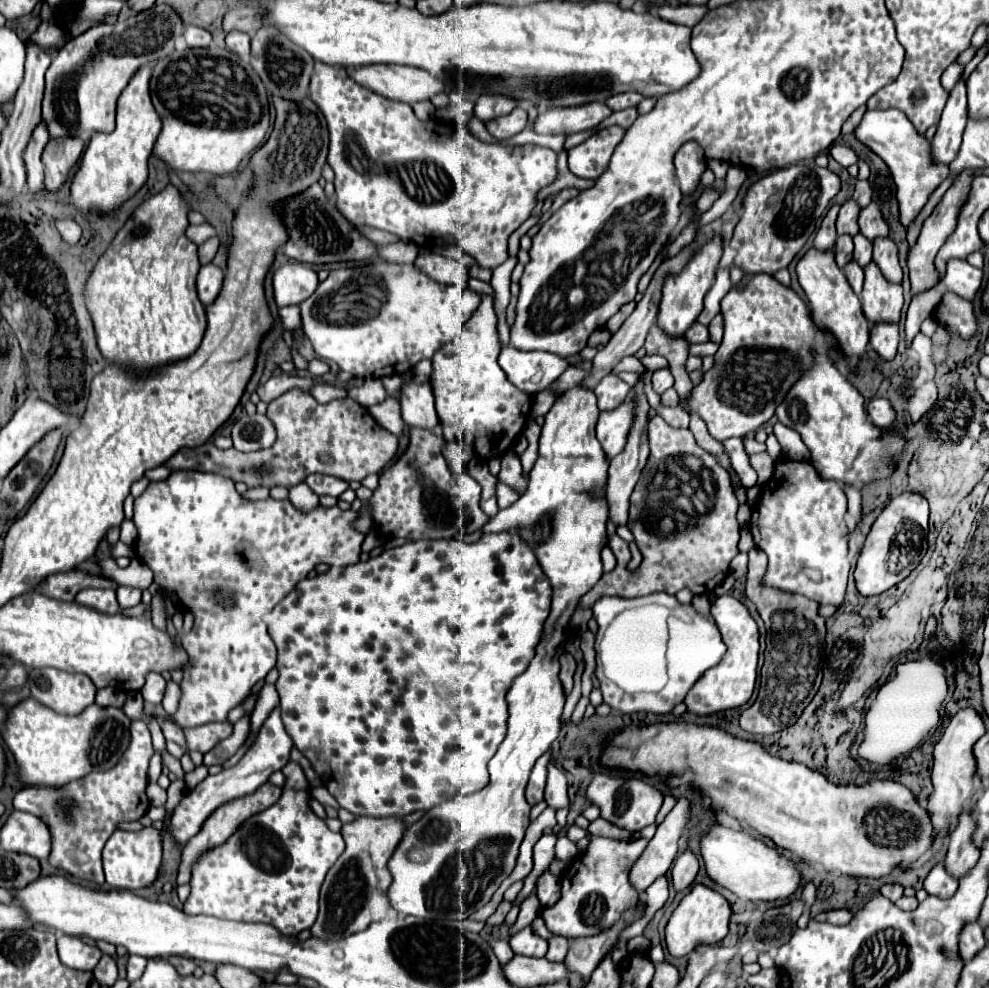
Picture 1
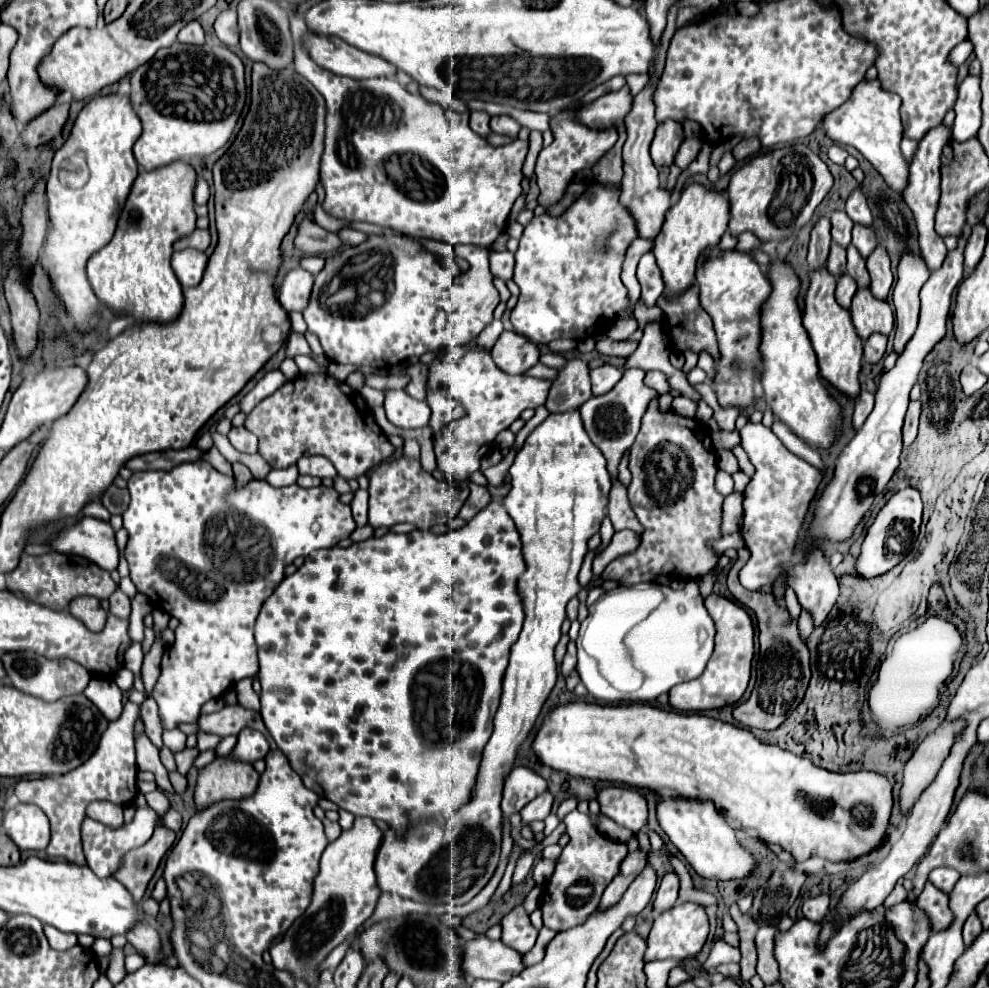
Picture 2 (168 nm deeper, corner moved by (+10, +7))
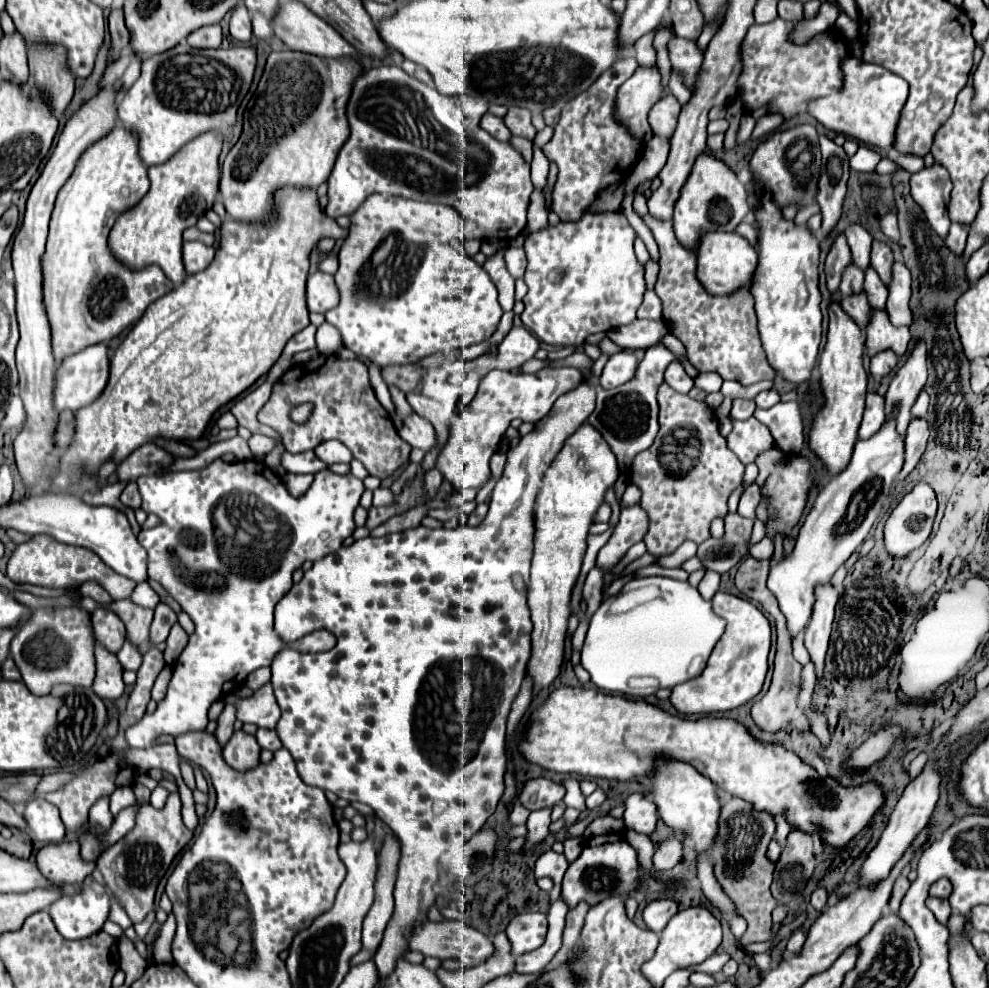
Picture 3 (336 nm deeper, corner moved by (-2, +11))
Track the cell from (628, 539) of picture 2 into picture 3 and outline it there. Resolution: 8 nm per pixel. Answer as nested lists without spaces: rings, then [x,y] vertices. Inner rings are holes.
[[[595,566],[587,578],[585,578],[585,586],[583,586],[583,596],[587,600],[587,610],[589,608],[599,608],[601,600],[603,600],[603,578],[609,570],[601,570],[599,566]]]

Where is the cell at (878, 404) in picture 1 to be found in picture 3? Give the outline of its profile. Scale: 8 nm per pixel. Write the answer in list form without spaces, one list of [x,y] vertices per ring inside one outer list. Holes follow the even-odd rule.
[[[869,392],[863,422],[859,428],[859,438],[871,438],[873,432],[881,428],[883,420],[885,420],[885,396],[877,392]]]

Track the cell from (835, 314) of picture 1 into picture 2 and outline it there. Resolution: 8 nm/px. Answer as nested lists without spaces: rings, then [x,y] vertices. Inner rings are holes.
[[[821,268],[819,272],[809,272],[809,274],[811,274],[811,284],[805,296],[803,324],[805,324],[805,330],[809,332],[813,350],[817,354],[819,374],[841,394],[849,398],[857,398],[859,396],[859,362],[863,356],[863,342],[859,340],[851,324],[849,312],[841,308],[835,300],[837,280],[827,272],[827,268]]]

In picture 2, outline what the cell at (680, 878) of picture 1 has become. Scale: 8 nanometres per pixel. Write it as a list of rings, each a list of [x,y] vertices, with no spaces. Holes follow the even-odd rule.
[[[675,872],[665,874],[665,878],[653,898],[653,914],[661,914],[665,910],[671,910],[677,904],[677,890],[679,890],[677,874]]]

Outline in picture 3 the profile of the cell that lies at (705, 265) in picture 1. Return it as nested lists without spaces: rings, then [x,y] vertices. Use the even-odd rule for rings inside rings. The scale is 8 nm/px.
[[[701,154],[693,170],[681,188],[681,196],[675,204],[673,214],[673,230],[677,240],[691,252],[695,252],[701,236],[705,232],[731,232],[737,228],[737,224],[745,218],[745,214],[751,210],[749,206],[749,192],[739,182],[739,178],[717,158],[709,154]]]

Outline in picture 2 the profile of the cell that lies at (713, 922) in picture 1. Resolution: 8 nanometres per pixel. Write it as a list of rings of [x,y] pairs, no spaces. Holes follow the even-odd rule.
[[[691,902],[677,904],[675,908],[663,912],[659,918],[655,918],[655,924],[647,938],[645,962],[665,960],[665,958],[673,958],[673,960],[693,958],[701,952],[701,948],[707,940],[707,934],[709,934],[709,920],[707,920],[705,908],[699,904],[691,904]]]

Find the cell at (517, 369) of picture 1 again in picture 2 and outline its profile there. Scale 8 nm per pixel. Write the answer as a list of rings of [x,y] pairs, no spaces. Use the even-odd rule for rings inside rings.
[[[503,332],[491,350],[495,364],[507,374],[523,374],[539,362],[539,348],[515,332]]]

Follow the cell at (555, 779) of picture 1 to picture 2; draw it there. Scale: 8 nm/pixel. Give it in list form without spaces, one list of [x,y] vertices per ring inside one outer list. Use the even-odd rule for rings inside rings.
[[[545,792],[543,796],[537,796],[535,800],[531,800],[523,810],[521,810],[521,824],[529,826],[535,820],[545,820],[551,812],[551,804],[553,804],[553,796],[549,792]]]

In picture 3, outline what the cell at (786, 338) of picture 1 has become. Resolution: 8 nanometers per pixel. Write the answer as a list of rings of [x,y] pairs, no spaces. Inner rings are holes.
[[[707,232],[697,248],[697,278],[707,288],[707,292],[711,292],[711,296],[731,296],[731,292],[751,286],[757,268],[757,250],[741,234]]]

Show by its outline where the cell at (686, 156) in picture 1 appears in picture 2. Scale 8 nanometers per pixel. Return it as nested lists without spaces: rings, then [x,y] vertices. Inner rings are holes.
[[[665,120],[657,124],[655,138],[651,142],[651,158],[657,166],[671,166],[673,158],[683,142],[683,128],[675,120]]]

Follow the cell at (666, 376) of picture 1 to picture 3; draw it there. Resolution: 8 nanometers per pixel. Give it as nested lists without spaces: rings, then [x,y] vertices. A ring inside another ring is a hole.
[[[671,362],[667,366],[667,370],[665,370],[665,382],[673,390],[677,390],[681,394],[687,394],[691,390],[691,386],[693,386],[693,378],[683,370],[683,366],[679,362]]]

